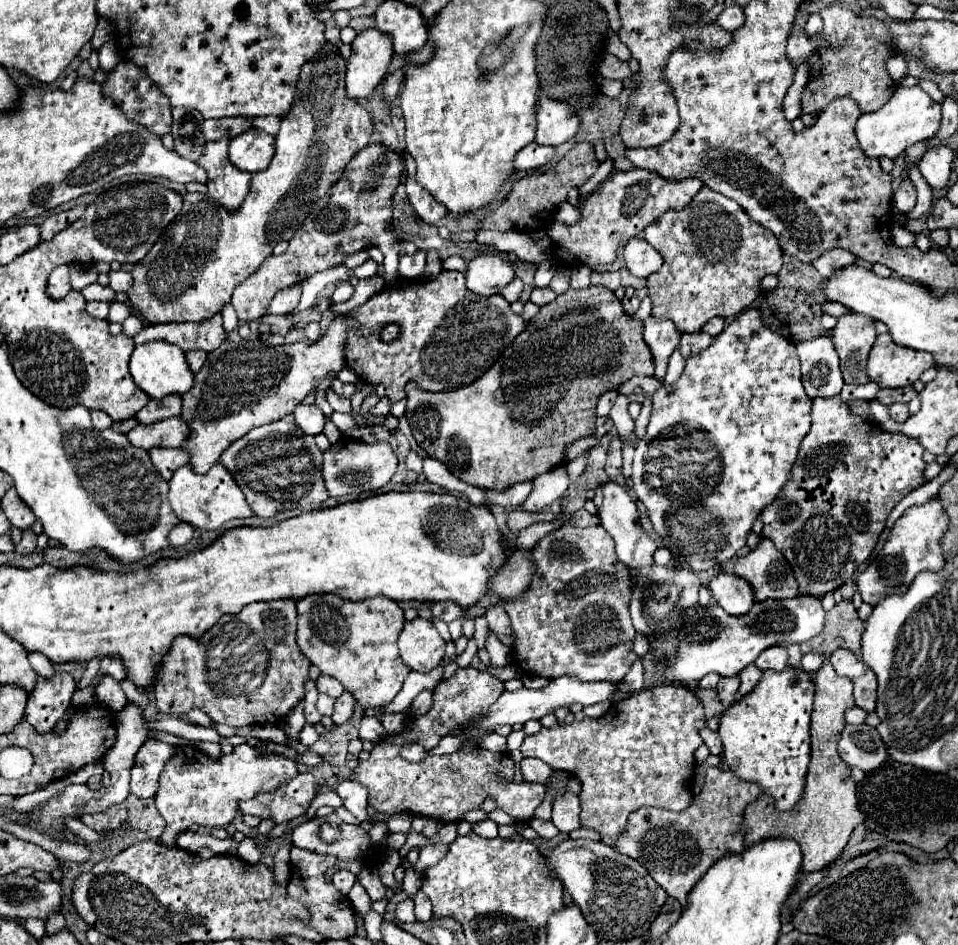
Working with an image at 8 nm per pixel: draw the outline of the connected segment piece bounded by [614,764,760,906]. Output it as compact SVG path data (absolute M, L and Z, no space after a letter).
M700 764L698 772L704 772L706 782L692 806L682 812L670 812L664 808L636 810L630 816L626 832L618 838L618 844L614 844L618 852L642 862L656 882L682 906L686 906L692 886L702 880L710 866L728 854L744 852L744 834L740 824L746 806L760 796L758 784L744 782L730 770Z

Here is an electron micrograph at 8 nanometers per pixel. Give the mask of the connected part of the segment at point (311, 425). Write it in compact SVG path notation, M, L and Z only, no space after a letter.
M308 404L296 406L294 418L302 426L302 430L306 434L312 434L312 436L320 434L324 430L324 424L326 424L326 416L322 414L322 410L316 406L308 406Z

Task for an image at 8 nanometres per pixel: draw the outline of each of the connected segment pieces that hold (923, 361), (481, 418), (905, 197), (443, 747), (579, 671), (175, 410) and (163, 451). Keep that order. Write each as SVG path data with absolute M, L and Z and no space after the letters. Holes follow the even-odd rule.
M878 334L866 368L870 380L880 388L902 388L914 384L920 374L932 366L932 354L898 346L892 342L890 334Z
M590 286L586 290L568 290L556 296L554 302L540 308L526 330L508 346L510 356L500 358L478 382L446 392L430 394L420 390L414 382L406 386L406 418L414 432L416 442L430 456L448 466L448 470L462 482L476 488L504 492L520 480L532 480L552 468L560 466L566 456L566 448L584 436L594 434L596 404L604 392L616 390L620 384L634 376L654 376L654 358L642 338L642 322L624 312L622 302L604 286ZM592 312L600 318L596 330L588 328L584 316ZM594 352L610 352L610 362L584 362Z
M910 180L902 182L900 188L894 192L894 206L902 214L908 214L916 206L916 190L914 190L914 186L912 186Z
M446 736L434 748L434 755L450 754L460 750L462 742L458 737Z
M562 526L560 530L544 536L534 548L532 556L536 562L536 574L532 576L530 586L518 598L508 600L504 610L510 614L516 640L512 646L512 660L532 676L558 678L572 676L580 682L620 682L636 654L632 650L636 630L628 612L630 604L630 574L622 562L618 562L614 552L614 540L602 526L578 528Z
M170 394L170 398L150 400L142 410L138 410L138 414L134 418L140 424L154 424L158 420L178 416L180 412L182 412L182 398L174 398L174 394Z
M154 448L154 450L148 450L156 470L162 474L162 478L168 482L174 474L174 470L178 470L180 466L186 466L188 460L190 460L190 454L186 454L186 450L182 448L176 448L176 450L170 450L170 448Z

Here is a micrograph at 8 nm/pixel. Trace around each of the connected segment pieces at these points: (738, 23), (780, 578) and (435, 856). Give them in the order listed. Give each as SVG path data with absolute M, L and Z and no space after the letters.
M732 4L732 6L728 6L720 16L718 16L718 24L722 26L722 28L726 28L726 30L738 30L738 28L742 28L742 24L744 24L744 20L746 20L746 16L744 16L744 10L740 8L740 6L736 6L736 4Z
M766 538L748 556L736 560L734 572L750 584L754 602L786 600L798 594L798 584L788 562Z
M435 844L423 847L420 849L420 861L414 865L414 870L422 874L426 868L439 862L448 851L448 845Z

